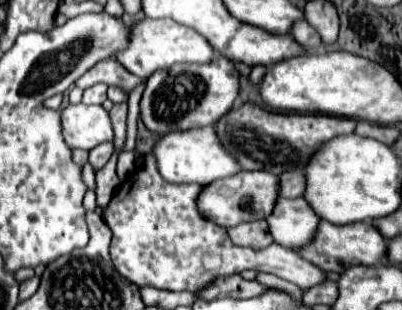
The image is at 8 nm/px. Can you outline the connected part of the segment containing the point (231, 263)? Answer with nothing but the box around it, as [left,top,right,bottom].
[103,153,325,293]

